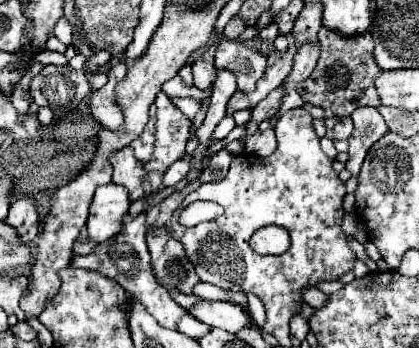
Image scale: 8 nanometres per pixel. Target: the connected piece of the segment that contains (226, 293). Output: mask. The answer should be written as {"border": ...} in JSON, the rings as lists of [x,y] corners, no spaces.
{"border":[[[197,283],[195,285],[195,295],[201,299],[215,299],[215,301],[233,301],[233,303],[241,303],[243,307],[247,307],[247,297],[245,293],[231,293],[229,289],[221,289],[213,283]]]}

